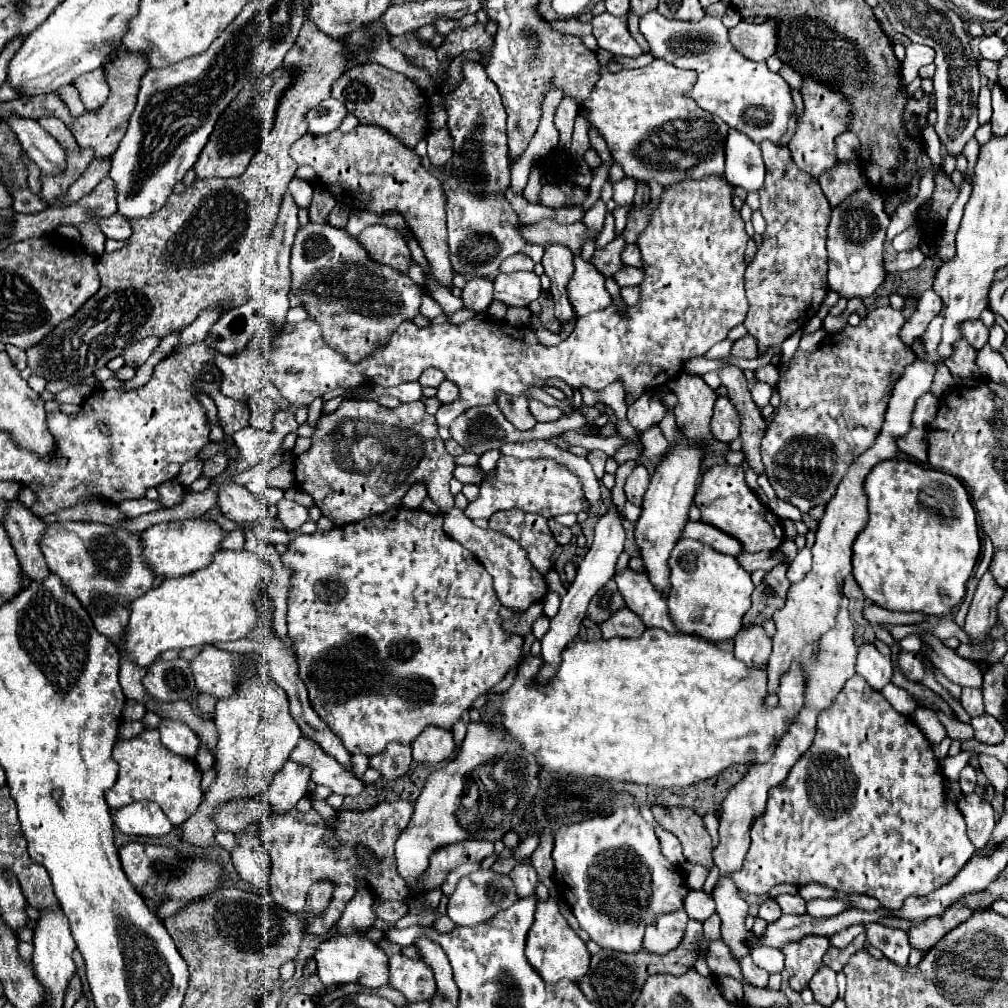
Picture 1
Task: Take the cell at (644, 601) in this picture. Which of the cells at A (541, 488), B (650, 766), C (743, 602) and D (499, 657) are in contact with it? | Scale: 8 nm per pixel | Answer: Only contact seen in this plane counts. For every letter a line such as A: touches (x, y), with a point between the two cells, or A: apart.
A: apart
B: touches (663, 630)
C: touches (671, 619)
D: apart

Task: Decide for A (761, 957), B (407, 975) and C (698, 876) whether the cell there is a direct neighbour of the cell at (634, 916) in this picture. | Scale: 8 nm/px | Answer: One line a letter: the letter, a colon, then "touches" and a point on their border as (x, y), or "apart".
A: apart
B: apart
C: touches (684, 879)

